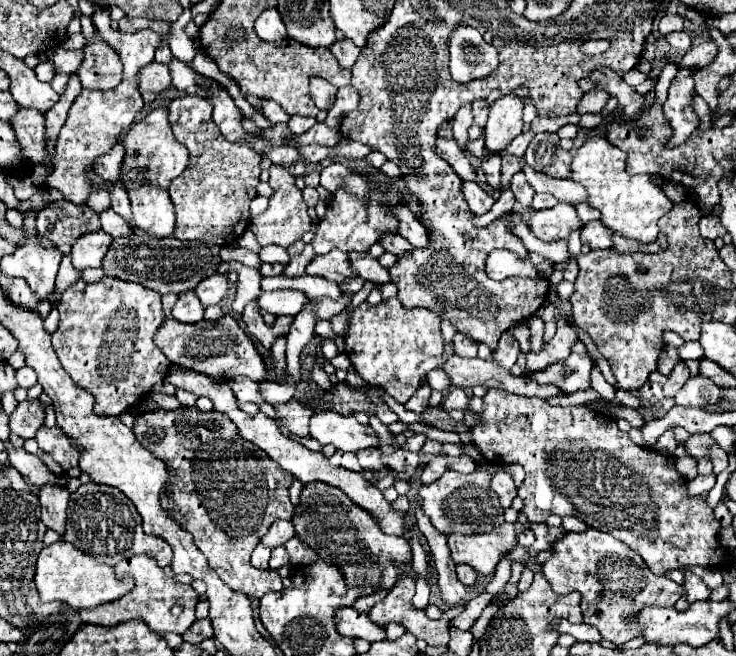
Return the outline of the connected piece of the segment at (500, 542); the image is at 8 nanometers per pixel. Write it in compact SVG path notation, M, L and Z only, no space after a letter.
M502 524L486 534L450 534L448 546L456 564L470 564L480 576L494 574L500 560L514 548L516 528L514 524Z

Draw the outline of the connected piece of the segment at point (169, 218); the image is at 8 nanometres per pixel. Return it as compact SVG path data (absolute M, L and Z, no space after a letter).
M142 186L134 192L128 192L128 196L132 202L134 226L154 238L170 238L174 234L176 216L168 190Z

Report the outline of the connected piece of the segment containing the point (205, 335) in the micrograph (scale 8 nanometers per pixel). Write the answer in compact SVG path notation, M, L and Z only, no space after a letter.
M234 316L202 320L196 324L182 324L174 318L168 318L158 328L154 342L172 364L182 364L184 368L208 374L214 380L232 380L236 376L246 376L254 382L264 382L272 378L272 372L268 370L264 356L258 352L252 338L238 326L238 320Z

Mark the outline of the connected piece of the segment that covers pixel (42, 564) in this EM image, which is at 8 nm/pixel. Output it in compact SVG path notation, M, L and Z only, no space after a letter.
M64 540L42 548L42 552L38 556L38 570L36 570L34 582L36 582L36 590L38 590L38 596L42 602L60 600L60 602L70 604L72 608L94 608L104 602L114 602L122 594L130 592L134 586L134 582L130 578L118 580L114 576L112 566L82 554L80 550L76 550L72 544L68 544Z

